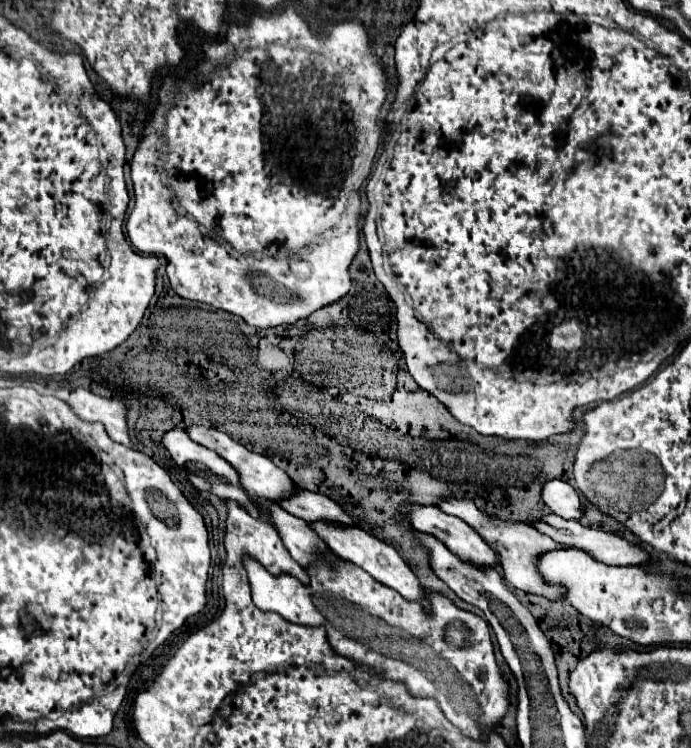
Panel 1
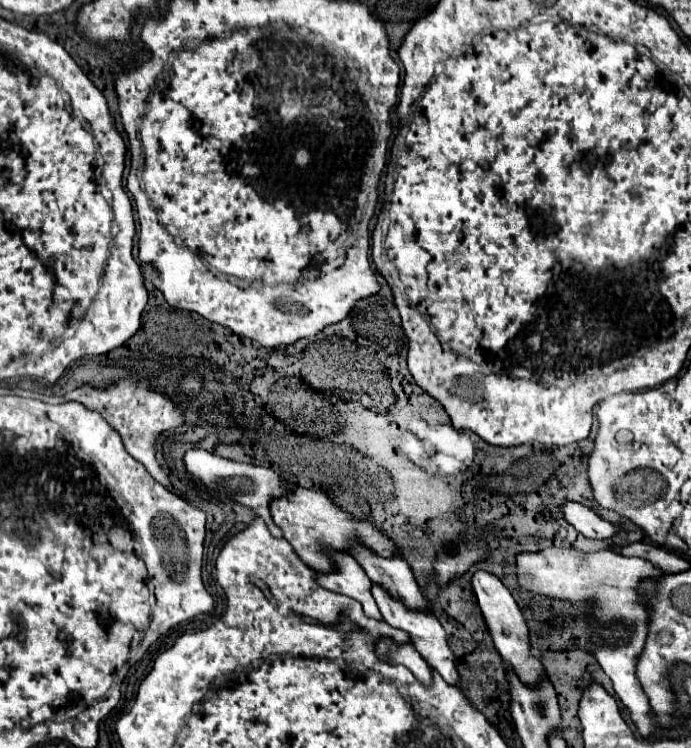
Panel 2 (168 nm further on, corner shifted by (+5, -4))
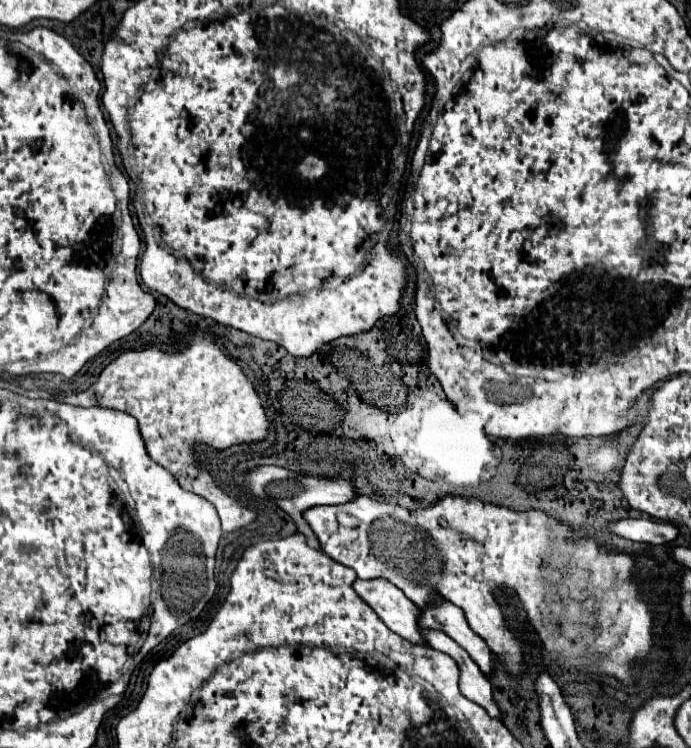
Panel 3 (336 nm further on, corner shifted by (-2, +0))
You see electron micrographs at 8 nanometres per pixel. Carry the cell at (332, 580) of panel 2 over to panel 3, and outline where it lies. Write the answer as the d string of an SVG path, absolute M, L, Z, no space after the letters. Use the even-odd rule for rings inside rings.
M356 579L356 593L378 613L378 617L386 623L386 627L412 643L424 643L418 633L418 607L388 579Z

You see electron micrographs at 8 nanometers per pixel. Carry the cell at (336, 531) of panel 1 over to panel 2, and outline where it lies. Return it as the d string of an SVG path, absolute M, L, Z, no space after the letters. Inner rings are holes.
M373 587L373 597L375 597L375 601L377 601L377 607L379 607L383 619L385 619L391 627L407 631L407 633L411 635L411 639L413 639L415 649L421 653L421 657L429 659L429 665L441 673L441 677L445 679L445 683L457 685L457 683L459 683L459 673L457 673L457 665L455 665L455 655L453 655L453 651L451 651L451 647L449 647L447 633L445 633L445 629L441 627L441 623L437 621L437 617L429 619L429 615L409 615L409 611L401 611L401 603L393 603L393 601L385 599L385 591L381 591L379 587Z

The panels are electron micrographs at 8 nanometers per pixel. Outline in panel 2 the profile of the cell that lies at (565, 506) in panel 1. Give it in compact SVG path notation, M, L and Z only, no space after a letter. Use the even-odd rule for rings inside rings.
M565 503L563 505L565 519L585 537L589 539L609 539L617 535L621 529L603 517L599 517L595 511L579 505L579 503Z

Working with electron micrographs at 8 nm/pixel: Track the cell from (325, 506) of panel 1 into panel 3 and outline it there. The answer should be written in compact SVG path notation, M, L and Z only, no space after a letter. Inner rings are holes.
M436 599L436 605L432 603L432 607L420 609L420 627L444 631L460 647L464 647L468 651L468 655L478 663L478 667L482 669L484 675L490 675L494 671L494 663L492 663L492 655L488 651L488 645L484 643L484 639L480 639L480 635L476 635L468 627L468 621L466 621L464 613L460 611L460 607L456 607L452 603L440 603L440 599Z

